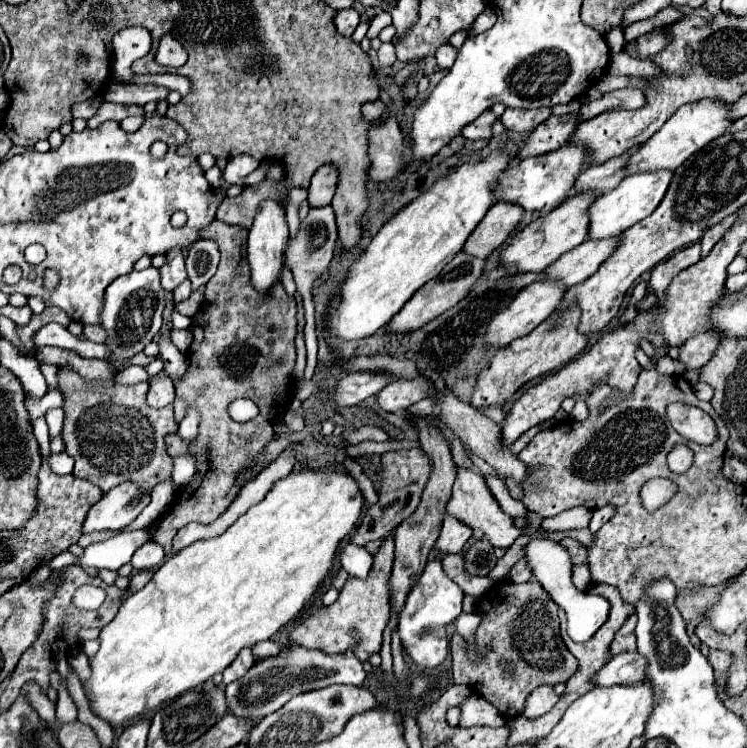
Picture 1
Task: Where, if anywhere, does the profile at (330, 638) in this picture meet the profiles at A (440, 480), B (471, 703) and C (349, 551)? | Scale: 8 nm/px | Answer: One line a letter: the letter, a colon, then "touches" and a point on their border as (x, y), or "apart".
A: touches (391, 571)
B: apart
C: touches (367, 575)

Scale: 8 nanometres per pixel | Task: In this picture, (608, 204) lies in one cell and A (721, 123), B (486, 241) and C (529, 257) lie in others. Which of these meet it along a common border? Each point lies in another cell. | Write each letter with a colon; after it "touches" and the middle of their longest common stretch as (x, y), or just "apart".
A: touches (649, 171)
B: apart
C: touches (587, 218)

